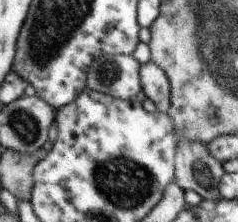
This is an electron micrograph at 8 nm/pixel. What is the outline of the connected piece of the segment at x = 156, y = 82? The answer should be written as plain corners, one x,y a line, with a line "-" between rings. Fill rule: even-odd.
150,61
139,67
142,93
157,106
156,111
168,113
170,109
170,84
165,71

